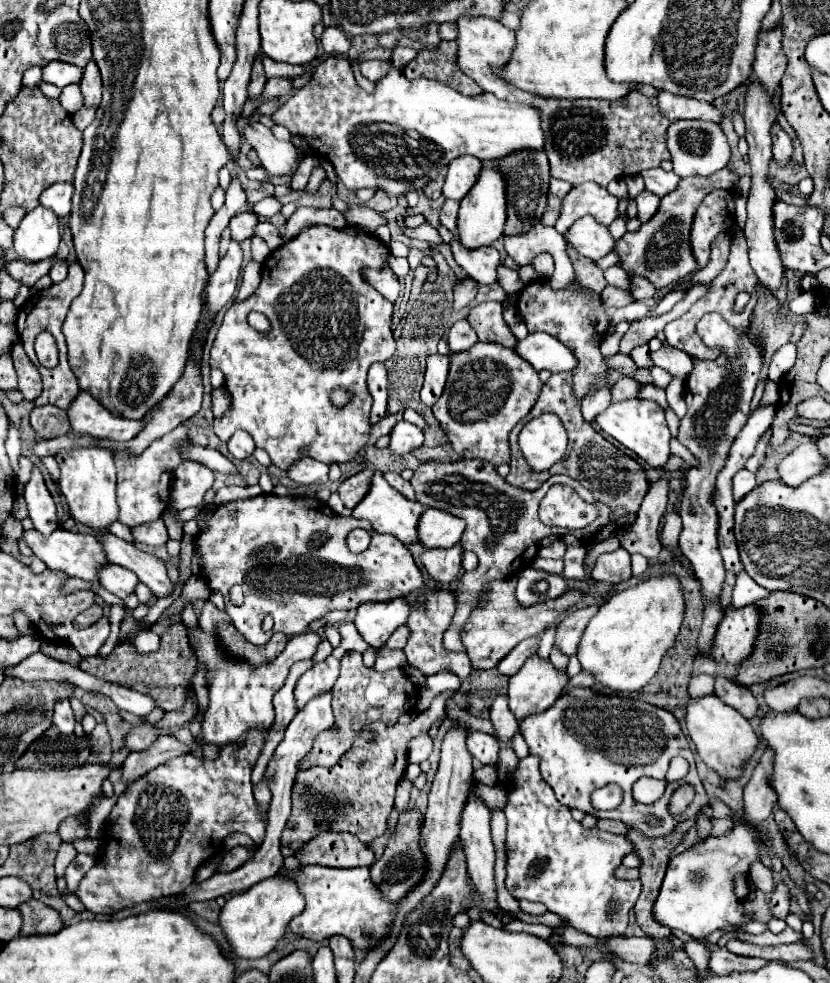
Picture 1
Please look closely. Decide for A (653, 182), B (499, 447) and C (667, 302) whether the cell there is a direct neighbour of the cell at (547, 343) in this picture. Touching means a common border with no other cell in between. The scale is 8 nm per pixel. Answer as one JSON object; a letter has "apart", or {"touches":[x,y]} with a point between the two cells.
{"A":"apart","B":{"touches":[526,360]},"C":"apart"}

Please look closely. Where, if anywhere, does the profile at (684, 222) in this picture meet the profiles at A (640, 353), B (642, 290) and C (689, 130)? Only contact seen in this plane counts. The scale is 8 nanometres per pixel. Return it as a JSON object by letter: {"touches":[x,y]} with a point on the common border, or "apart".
{"A":"apart","B":{"touches":[643,277]},"C":{"touches":[703,175]}}

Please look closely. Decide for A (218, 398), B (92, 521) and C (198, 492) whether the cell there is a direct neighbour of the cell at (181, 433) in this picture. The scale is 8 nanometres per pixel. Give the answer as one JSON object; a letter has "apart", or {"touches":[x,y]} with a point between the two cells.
{"A":"apart","B":{"touches":[116,485]},"C":{"touches":[170,483]}}

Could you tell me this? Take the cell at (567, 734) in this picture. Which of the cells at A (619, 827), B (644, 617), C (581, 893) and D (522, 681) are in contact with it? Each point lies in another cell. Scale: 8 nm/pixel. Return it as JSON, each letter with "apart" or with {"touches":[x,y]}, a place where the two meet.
{"A":{"touches":[618,819]},"B":{"touches":[621,694]},"C":{"touches":[547,782]},"D":{"touches":[541,711]}}

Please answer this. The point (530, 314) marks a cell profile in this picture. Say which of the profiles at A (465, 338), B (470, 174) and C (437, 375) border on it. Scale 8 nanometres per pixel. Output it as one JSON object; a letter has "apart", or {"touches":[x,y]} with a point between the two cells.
{"A":"apart","B":"apart","C":"apart"}

